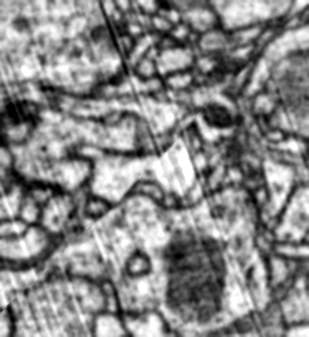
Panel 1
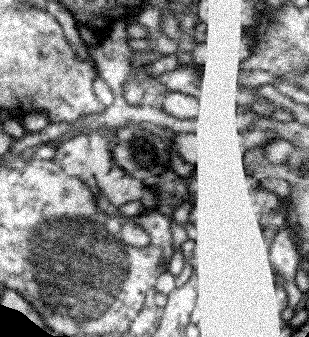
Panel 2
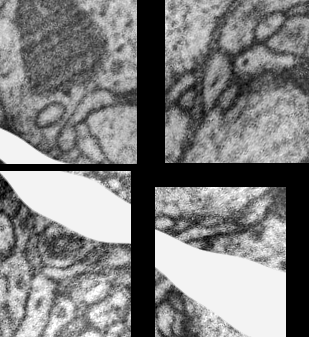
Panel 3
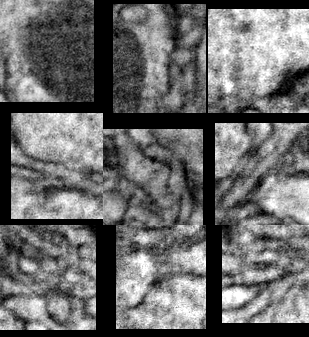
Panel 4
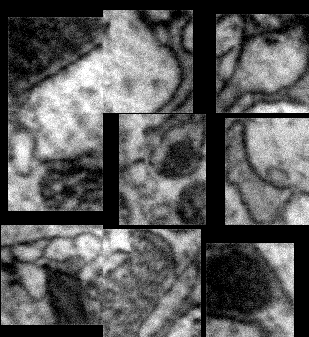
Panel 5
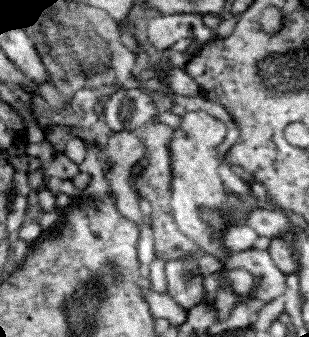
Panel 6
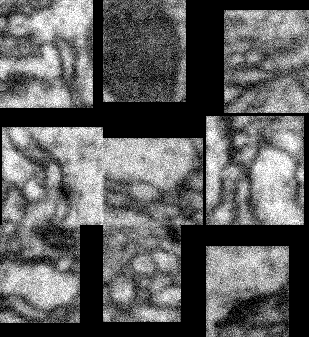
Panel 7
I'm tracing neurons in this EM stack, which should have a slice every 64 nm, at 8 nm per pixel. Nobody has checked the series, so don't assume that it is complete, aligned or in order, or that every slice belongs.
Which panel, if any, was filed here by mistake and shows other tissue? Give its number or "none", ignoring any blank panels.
5

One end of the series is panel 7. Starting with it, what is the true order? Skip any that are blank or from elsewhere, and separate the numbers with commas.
7, 4, 2, 3, 1, 6

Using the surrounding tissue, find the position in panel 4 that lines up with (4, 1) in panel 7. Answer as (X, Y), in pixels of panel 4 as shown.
(237, 97)

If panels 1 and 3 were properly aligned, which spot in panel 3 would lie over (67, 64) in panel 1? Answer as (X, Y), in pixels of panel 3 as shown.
(231, 244)

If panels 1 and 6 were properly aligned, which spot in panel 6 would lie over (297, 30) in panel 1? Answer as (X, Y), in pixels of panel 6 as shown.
(20, 67)

